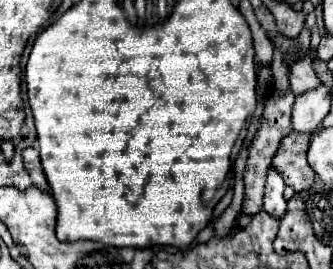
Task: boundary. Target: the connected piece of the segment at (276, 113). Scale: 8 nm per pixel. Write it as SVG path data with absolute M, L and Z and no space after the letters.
M285 92L285 94L281 94L281 96L269 94L269 98L267 98L267 102L265 102L263 120L261 120L261 126L259 126L255 138L253 138L251 148L249 148L247 166L245 166L245 172L243 172L243 184L245 184L245 198L243 198L243 208L241 208L243 214L255 216L257 212L263 210L265 176L267 176L267 170L269 170L269 166L271 166L271 158L275 156L281 138L287 136L287 134L293 130L293 126L291 126L291 106L293 106L293 100L295 100L295 96L293 96L291 92Z

